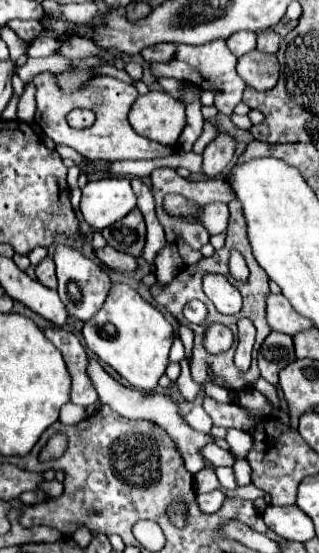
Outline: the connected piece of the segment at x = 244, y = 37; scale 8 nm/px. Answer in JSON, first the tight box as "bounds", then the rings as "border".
{"bounds":[227,32,257,58],"border":[[[237,32],[227,38],[227,46],[239,58],[239,56],[255,50],[255,40],[257,40],[255,32]]]}

